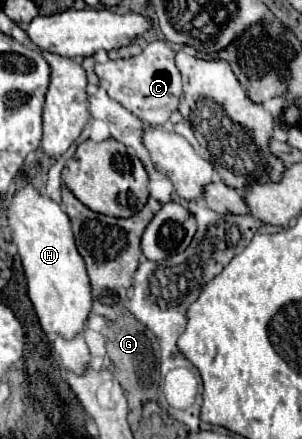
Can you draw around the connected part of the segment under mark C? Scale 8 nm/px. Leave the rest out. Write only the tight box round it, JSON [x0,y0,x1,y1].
[95,40,181,124]

